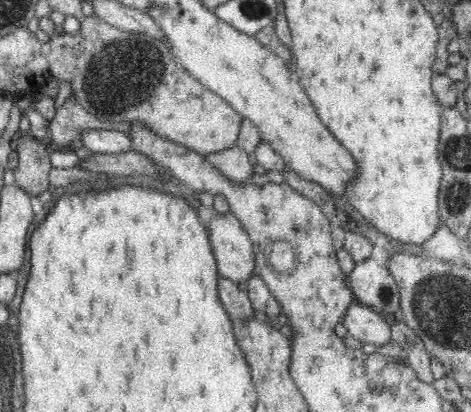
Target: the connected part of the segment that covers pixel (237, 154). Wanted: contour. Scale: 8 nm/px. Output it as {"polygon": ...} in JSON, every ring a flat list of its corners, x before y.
{"polygon":[[230,147,212,154,206,154,205,159,219,170,230,182,246,184,251,182,254,174,252,155,239,147]]}

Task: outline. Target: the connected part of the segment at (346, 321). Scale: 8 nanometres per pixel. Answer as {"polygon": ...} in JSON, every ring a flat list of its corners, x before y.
{"polygon":[[356,301,346,312,342,322,343,333,360,340,364,345,372,347,382,347,390,343,390,326,382,314,374,309]]}

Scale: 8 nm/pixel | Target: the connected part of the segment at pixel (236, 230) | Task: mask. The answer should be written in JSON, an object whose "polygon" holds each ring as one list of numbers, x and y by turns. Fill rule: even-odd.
{"polygon":[[229,211,224,215,215,213,206,222,206,229,218,274,243,287,256,274,252,240,243,225]]}

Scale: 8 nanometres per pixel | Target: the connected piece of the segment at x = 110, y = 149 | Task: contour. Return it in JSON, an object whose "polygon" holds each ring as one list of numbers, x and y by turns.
{"polygon":[[82,130,80,140,95,154,120,154,132,150,133,142,128,134,120,131]]}

